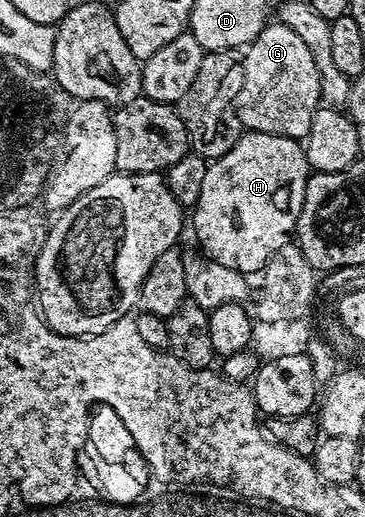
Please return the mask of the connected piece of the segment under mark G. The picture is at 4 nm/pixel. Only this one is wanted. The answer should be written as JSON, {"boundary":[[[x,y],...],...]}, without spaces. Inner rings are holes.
{"boundary":[[[271,21],[266,28],[245,48],[244,81],[236,100],[236,118],[240,120],[247,132],[259,131],[269,135],[283,135],[289,139],[305,140],[308,129],[312,129],[312,117],[317,113],[322,98],[320,85],[322,78],[316,69],[316,61],[312,61],[312,53],[308,53],[308,45],[292,33],[283,23]]]}

